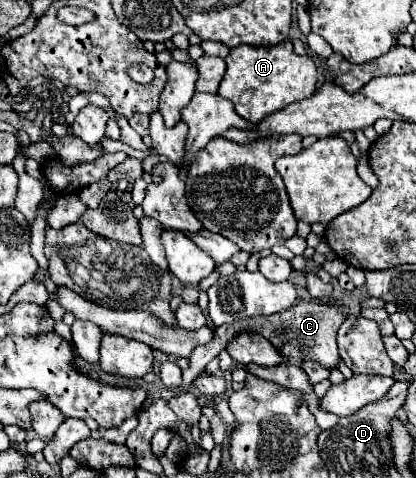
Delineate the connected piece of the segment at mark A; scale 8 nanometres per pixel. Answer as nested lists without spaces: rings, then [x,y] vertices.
[[[282,41],[274,47],[240,45],[230,49],[226,57],[226,73],[218,93],[234,103],[236,113],[252,125],[258,125],[268,115],[284,109],[288,103],[310,97],[316,91],[316,65],[304,55],[296,55],[292,41]]]

